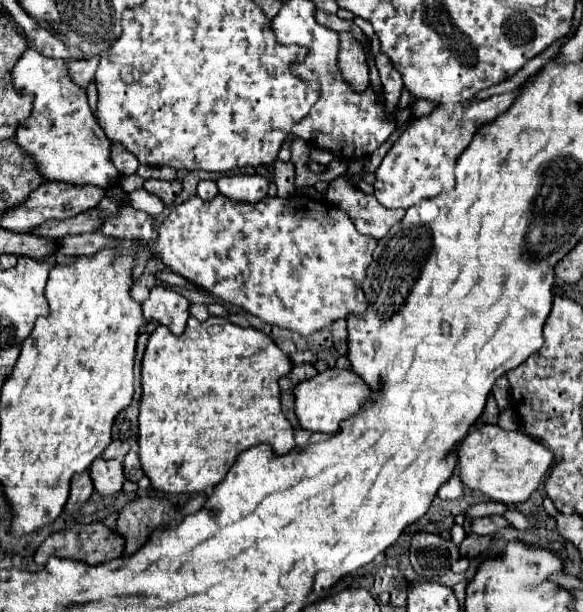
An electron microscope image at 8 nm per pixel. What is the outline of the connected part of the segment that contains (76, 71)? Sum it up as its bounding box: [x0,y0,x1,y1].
[69,57,99,87]

